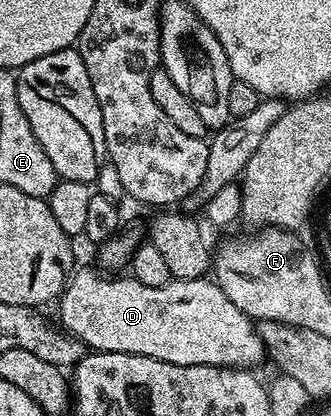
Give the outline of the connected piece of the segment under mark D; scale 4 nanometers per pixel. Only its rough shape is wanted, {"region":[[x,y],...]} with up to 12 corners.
{"region":[[76,268],[58,324],[88,350],[265,361],[214,280],[161,287]]}

